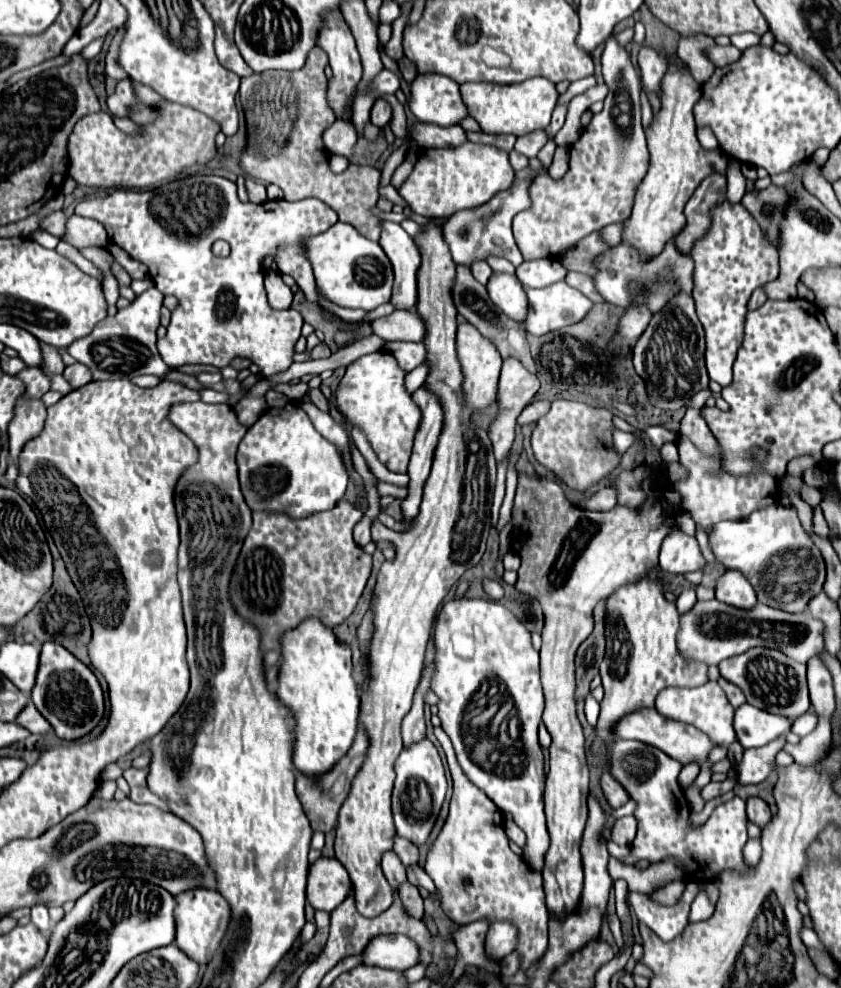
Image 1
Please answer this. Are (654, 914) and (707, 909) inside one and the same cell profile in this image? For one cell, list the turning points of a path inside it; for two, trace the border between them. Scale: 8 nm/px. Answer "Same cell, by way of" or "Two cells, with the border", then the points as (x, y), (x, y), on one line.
Two cells, with the border (689, 924), (688, 918), (691, 905), (693, 904), (695, 897), (700, 892), (698, 882)

